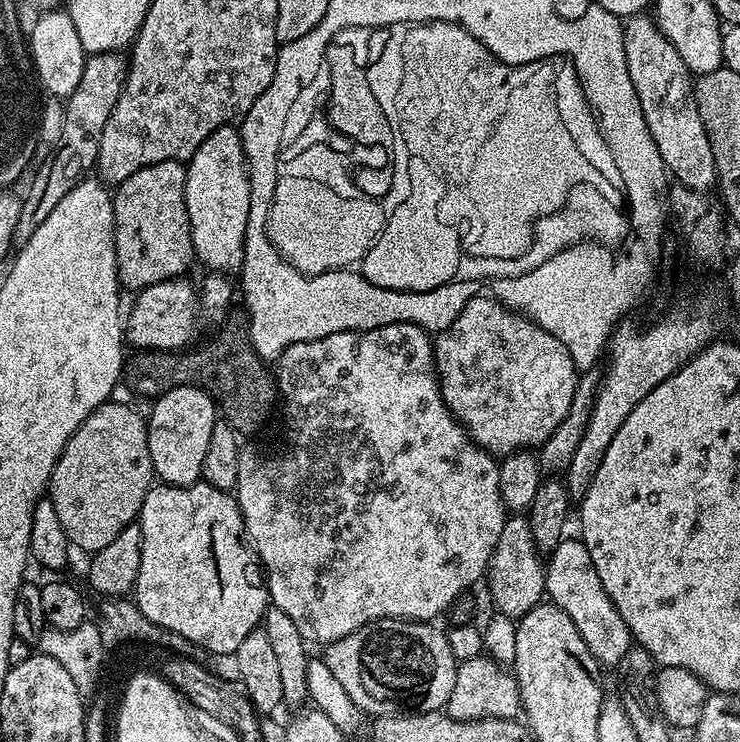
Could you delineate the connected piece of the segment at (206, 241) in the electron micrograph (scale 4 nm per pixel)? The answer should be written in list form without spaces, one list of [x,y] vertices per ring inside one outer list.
[[[224,124],[186,162],[186,214],[190,218],[190,238],[197,261],[205,264],[208,272],[236,274],[244,260],[246,218],[250,218],[250,182],[248,163],[239,127]]]

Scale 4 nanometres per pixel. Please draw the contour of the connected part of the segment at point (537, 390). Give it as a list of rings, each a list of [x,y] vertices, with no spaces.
[[[477,294],[474,298],[466,301],[462,306],[462,310],[451,317],[445,332],[441,332],[435,337],[434,351],[436,353],[436,376],[440,379],[440,393],[446,402],[446,406],[451,410],[452,417],[468,431],[474,443],[479,444],[481,448],[497,458],[505,458],[510,453],[521,450],[539,449],[540,445],[550,438],[550,434],[554,434],[558,422],[562,422],[562,418],[566,418],[566,414],[570,410],[570,402],[574,402],[578,369],[574,358],[570,358],[570,350],[566,350],[566,346],[562,346],[562,342],[558,342],[558,338],[554,338],[554,334],[542,330],[542,326],[538,326],[533,320],[529,320],[527,316],[512,311],[511,308],[501,304],[499,300],[491,295]]]

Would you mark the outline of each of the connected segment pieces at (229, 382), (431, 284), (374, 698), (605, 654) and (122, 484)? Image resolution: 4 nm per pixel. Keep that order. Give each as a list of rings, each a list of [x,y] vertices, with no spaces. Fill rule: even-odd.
[[[244,306],[229,308],[228,317],[215,332],[216,337],[205,348],[177,352],[137,351],[136,357],[127,361],[126,384],[128,380],[138,395],[149,398],[166,394],[166,390],[174,390],[177,384],[195,384],[211,396],[222,419],[241,437],[247,438],[267,422],[272,403],[277,403],[276,382],[273,373],[264,369],[265,361],[252,345],[248,311]]]
[[[412,184],[410,204],[396,208],[395,221],[388,224],[382,244],[369,250],[358,265],[360,275],[374,286],[399,292],[428,292],[431,288],[452,286],[465,279],[465,265],[469,263],[464,245],[465,221],[445,223],[435,219],[429,199],[421,196],[416,186],[418,184]]]
[[[375,620],[346,638],[338,638],[323,649],[322,659],[334,678],[342,682],[342,690],[359,706],[361,713],[382,716],[399,716],[409,712],[439,712],[447,705],[450,690],[454,690],[458,661],[450,654],[450,642],[443,631],[432,628],[431,623],[415,620]]]
[[[565,538],[547,557],[544,569],[544,590],[547,599],[557,604],[578,626],[578,634],[582,634],[582,642],[590,646],[590,654],[601,666],[619,665],[622,654],[633,646],[632,632],[622,622],[622,614],[610,602],[606,594],[606,586],[602,586],[602,578],[598,578],[598,570],[594,570],[594,561],[590,559],[590,550],[586,550],[583,540]]]
[[[109,402],[94,409],[86,422],[82,422],[82,426],[74,430],[56,460],[47,495],[62,522],[62,530],[66,530],[69,545],[73,549],[81,548],[87,554],[94,554],[102,550],[102,546],[110,546],[110,542],[114,542],[114,538],[118,538],[118,534],[122,534],[126,526],[137,523],[142,502],[153,483],[154,473],[145,417],[139,416],[128,404]]]

